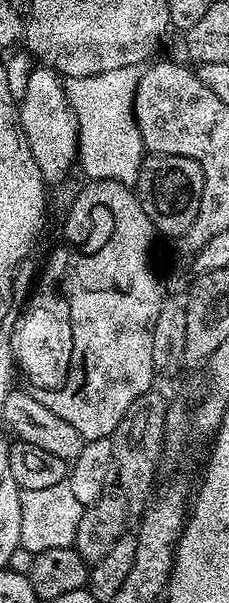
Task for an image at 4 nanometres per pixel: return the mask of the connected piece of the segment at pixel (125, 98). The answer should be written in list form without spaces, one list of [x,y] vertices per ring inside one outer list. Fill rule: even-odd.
[[[128,66],[95,76],[64,79],[63,92],[77,117],[77,152],[86,179],[136,187],[143,147],[133,119],[133,101],[141,75],[138,67]]]

